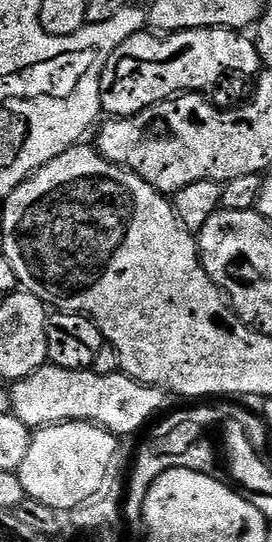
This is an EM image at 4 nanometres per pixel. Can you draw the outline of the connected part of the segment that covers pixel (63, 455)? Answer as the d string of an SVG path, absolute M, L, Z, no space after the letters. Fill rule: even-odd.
M67 420L65 424L50 424L46 428L35 429L30 451L26 453L18 473L25 497L42 502L42 506L54 506L54 510L61 514L68 514L71 508L83 509L85 504L105 491L104 483L108 480L108 471L116 460L116 444L118 438L114 433L99 428L97 424L77 420Z

